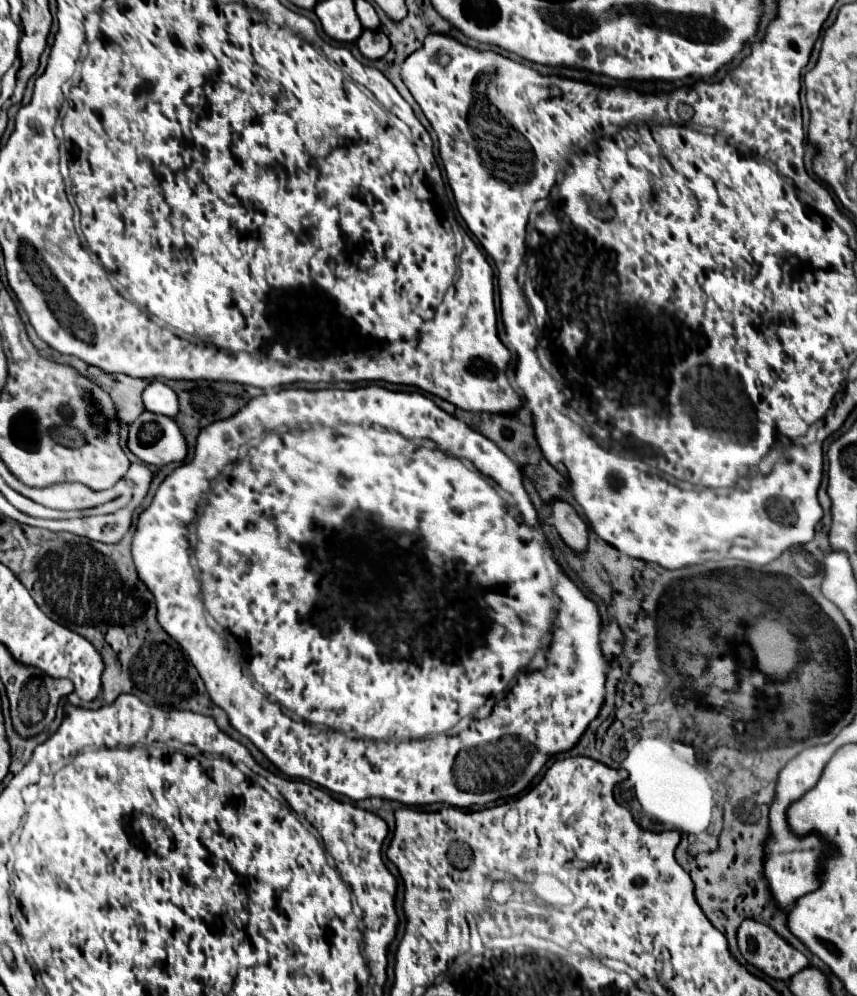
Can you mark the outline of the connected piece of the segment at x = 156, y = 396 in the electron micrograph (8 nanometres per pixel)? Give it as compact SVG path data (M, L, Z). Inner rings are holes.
M152 382L146 390L144 390L144 406L146 410L150 412L156 412L156 414L164 414L164 416L170 416L174 418L178 414L178 398L176 398L176 392L162 384L162 382Z

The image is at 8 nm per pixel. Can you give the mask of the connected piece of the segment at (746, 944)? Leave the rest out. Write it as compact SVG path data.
M752 918L744 920L740 930L738 930L738 948L740 948L740 954L744 956L744 960L754 966L756 970L764 972L766 976L770 978L776 978L776 980L788 980L792 978L796 972L800 972L802 968L808 966L808 958L798 952L794 946L790 946L780 934L776 934L770 926L762 924L762 922L756 922Z

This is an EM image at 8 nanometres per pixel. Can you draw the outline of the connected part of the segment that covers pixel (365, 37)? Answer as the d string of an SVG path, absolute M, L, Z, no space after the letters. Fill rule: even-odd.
M364 30L356 44L360 54L368 60L380 60L390 50L390 40L382 30Z

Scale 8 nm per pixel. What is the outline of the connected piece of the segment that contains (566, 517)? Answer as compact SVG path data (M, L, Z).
M552 502L554 528L558 530L562 542L576 554L584 554L588 546L588 526L576 514L576 510L566 502Z

